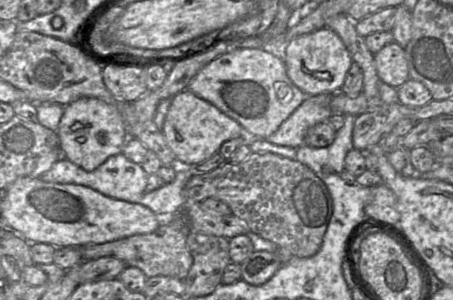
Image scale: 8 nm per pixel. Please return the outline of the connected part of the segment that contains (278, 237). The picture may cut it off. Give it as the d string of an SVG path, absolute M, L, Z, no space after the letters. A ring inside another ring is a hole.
M252 152L243 162L239 164L232 164L227 161L222 166L205 173L198 173L195 171L194 168L193 176L189 179L189 181L186 183L183 189L183 196L185 197L186 202L201 203L206 198L216 198L223 201L229 206L233 215L237 216L238 218L244 220L247 223L250 232L255 233L261 236L262 238L275 243L280 249L284 250L290 255L294 255L301 258L311 257L315 255L317 251L320 249L329 220L333 213L332 199L326 185L309 167L307 167L306 165L300 163L295 159L282 157L280 155L270 152L267 153Z

